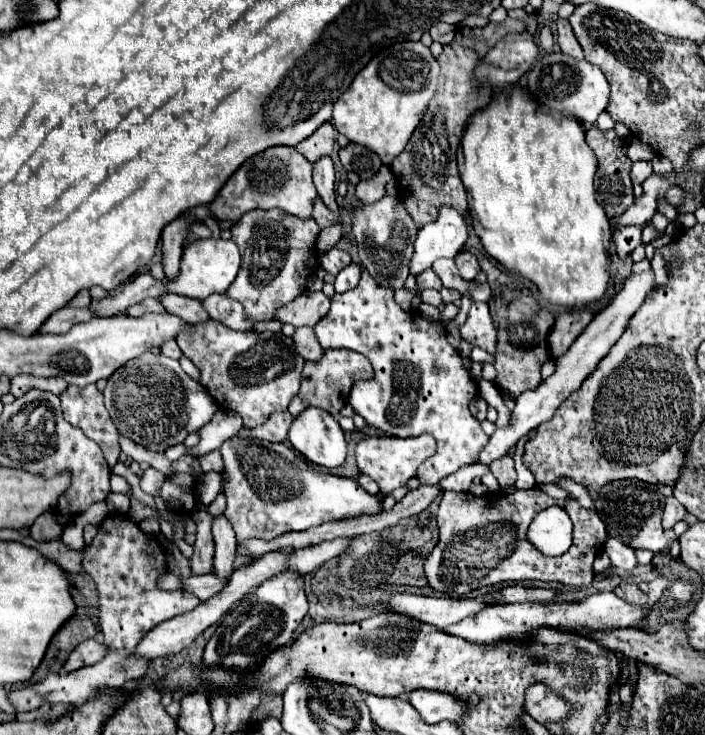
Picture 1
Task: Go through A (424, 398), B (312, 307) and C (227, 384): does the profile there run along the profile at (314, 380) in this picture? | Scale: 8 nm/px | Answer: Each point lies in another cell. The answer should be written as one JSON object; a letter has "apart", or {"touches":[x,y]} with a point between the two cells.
{"A":{"touches":[363,356]},"B":"apart","C":{"touches":[299,386]}}

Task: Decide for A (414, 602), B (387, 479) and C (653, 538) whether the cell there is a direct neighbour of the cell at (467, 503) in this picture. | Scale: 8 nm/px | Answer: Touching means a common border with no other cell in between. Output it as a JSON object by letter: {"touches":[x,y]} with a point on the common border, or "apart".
{"A":{"touches":[454,594]},"B":"apart","C":{"touches":[602,521]}}

